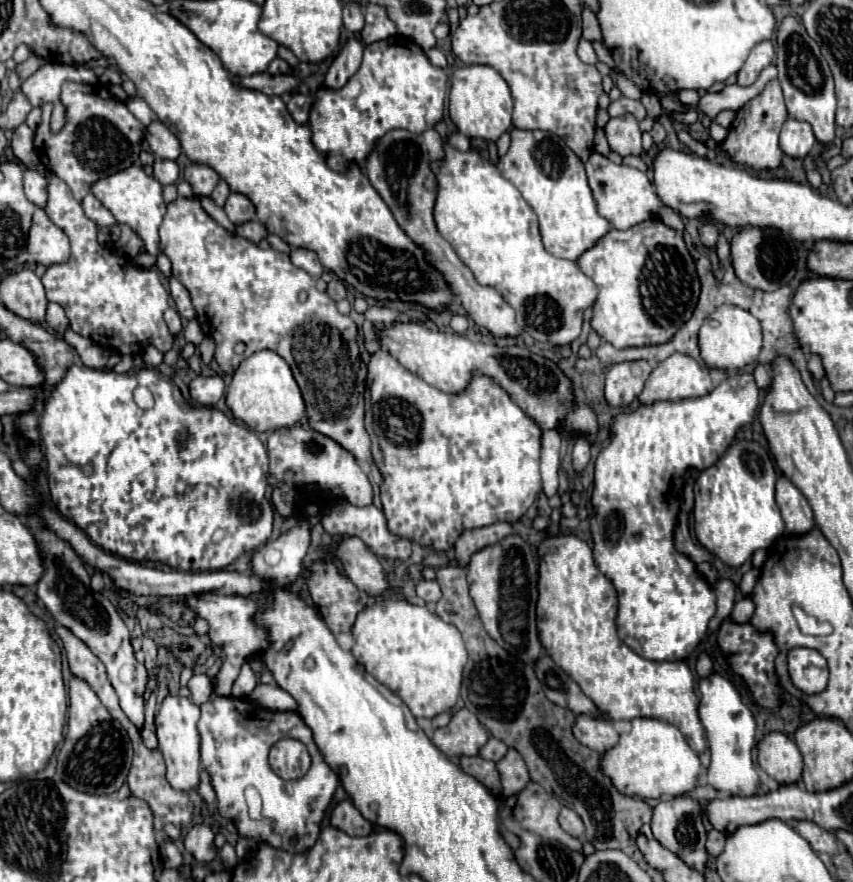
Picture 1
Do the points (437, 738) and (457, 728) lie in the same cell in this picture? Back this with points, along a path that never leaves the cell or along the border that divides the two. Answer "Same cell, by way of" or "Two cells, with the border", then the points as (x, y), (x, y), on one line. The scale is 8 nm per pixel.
Same cell, by way of (449, 739)

